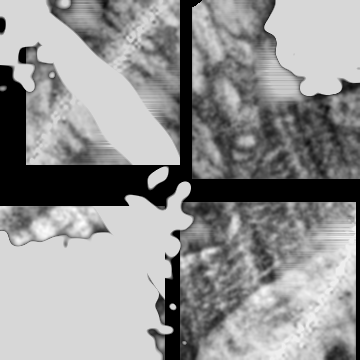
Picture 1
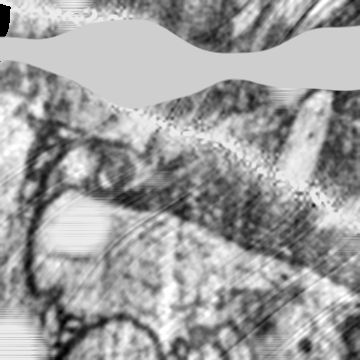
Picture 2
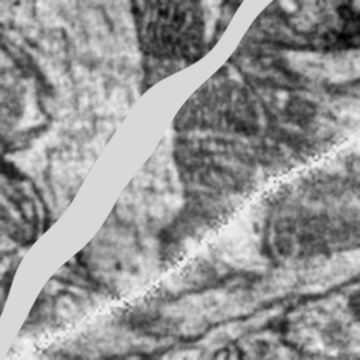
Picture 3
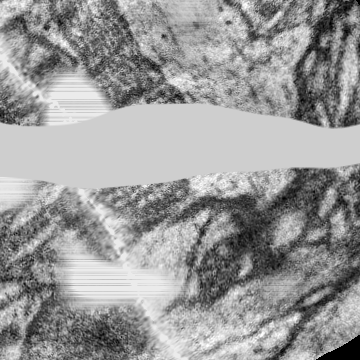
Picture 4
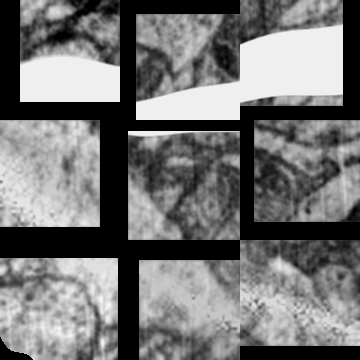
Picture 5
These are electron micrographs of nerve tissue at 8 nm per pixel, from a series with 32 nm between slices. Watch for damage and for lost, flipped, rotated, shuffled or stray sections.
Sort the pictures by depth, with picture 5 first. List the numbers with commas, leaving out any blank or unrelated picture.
5, 2, 1, 3, 4

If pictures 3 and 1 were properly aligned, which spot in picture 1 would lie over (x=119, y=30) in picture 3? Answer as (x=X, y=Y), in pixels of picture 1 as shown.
(x=250, y=318)

